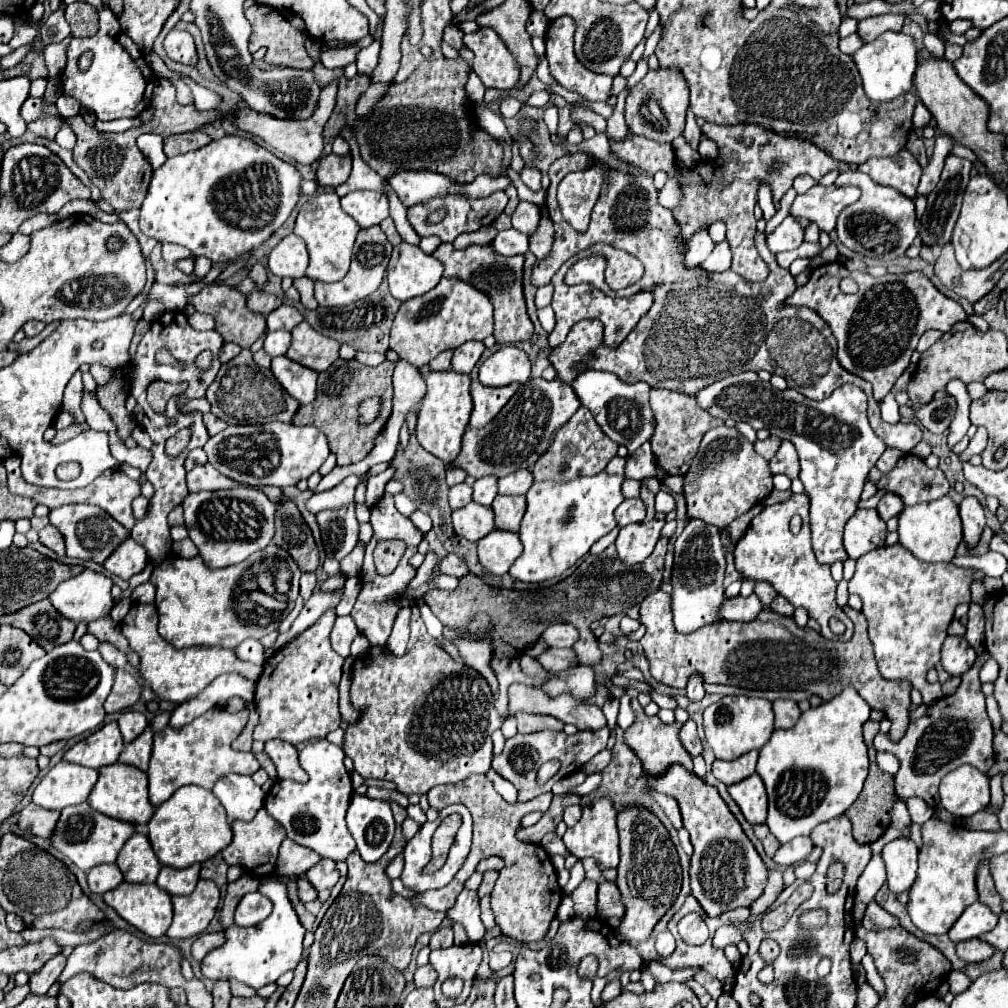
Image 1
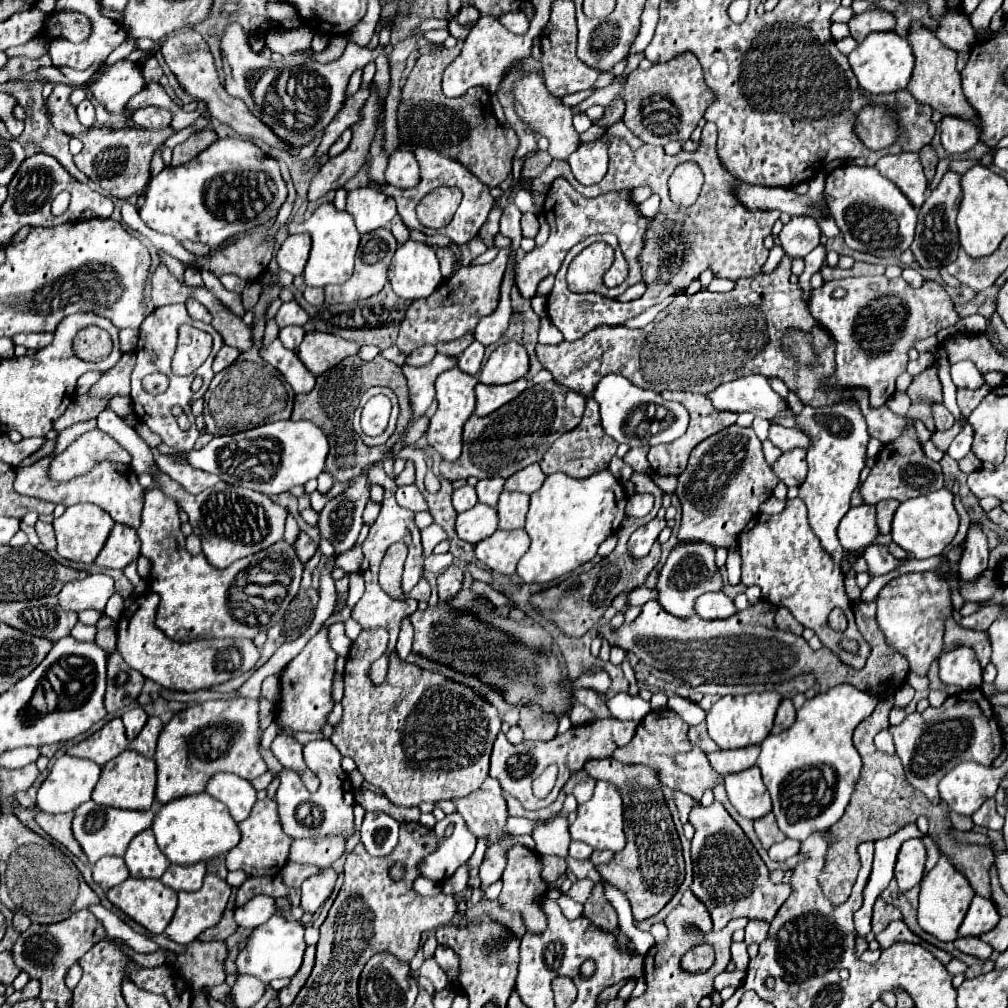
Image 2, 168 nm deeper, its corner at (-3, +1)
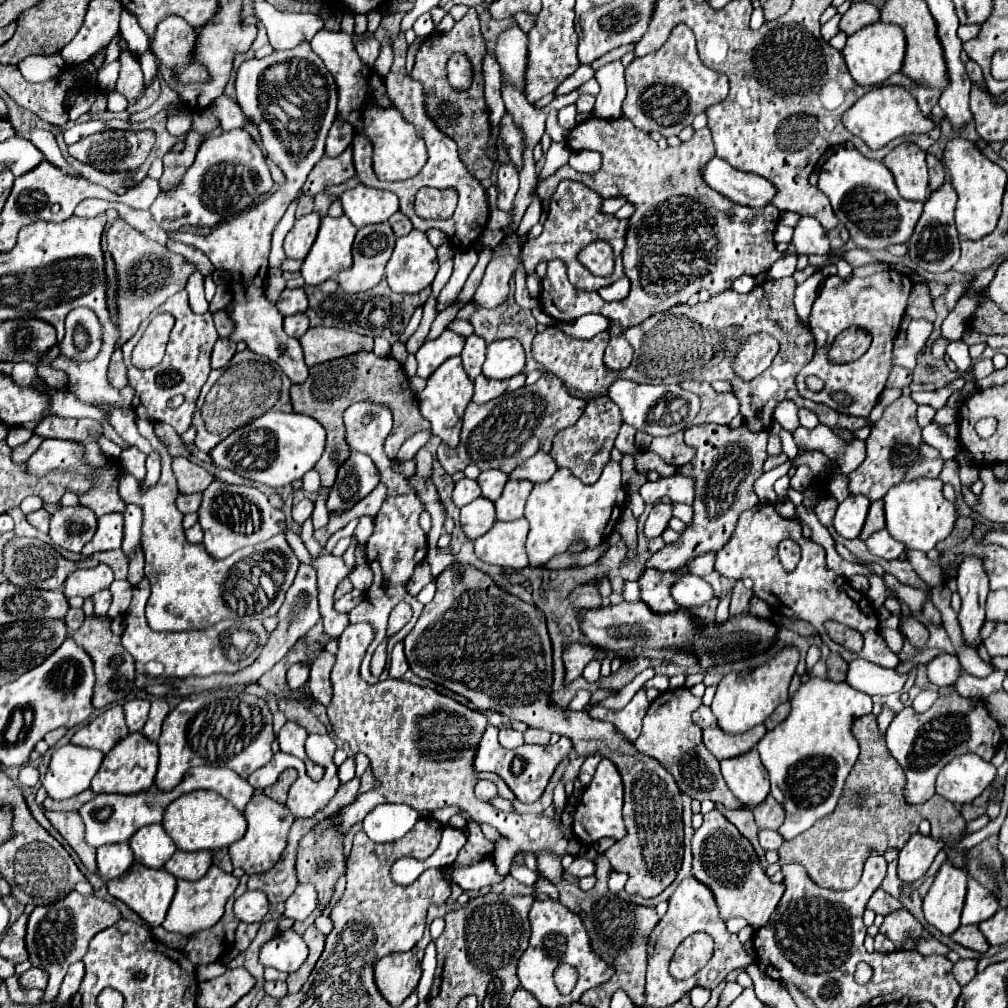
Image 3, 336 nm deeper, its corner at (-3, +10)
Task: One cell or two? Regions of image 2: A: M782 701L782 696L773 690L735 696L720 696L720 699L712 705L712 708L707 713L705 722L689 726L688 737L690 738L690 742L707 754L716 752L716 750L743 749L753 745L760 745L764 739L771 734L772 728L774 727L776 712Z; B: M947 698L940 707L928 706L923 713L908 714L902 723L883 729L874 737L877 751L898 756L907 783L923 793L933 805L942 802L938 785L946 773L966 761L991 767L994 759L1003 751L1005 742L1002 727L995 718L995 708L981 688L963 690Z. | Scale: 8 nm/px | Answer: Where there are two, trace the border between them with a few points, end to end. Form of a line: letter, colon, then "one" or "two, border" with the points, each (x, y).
A: two, border (705, 722), (707, 734), (719, 749)
B: two, border (889, 728), (888, 732), (894, 746), (895, 755)

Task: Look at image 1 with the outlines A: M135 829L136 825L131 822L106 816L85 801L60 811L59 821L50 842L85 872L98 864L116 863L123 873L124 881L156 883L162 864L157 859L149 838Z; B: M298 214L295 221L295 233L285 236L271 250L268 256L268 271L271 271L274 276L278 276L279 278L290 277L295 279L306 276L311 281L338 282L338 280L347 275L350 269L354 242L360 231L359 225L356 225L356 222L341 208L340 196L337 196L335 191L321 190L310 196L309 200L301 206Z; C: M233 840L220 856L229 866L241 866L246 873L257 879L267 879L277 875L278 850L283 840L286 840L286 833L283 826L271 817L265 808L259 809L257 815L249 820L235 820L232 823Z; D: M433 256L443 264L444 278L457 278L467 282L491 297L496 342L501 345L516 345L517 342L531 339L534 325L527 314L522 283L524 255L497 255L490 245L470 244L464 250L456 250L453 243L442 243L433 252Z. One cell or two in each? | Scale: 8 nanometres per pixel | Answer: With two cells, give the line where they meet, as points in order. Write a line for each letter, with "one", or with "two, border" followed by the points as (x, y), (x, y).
A: two, border (135, 830), (119, 850), (116, 862)
B: two, border (293, 233), (298, 235), (306, 245), (308, 260), (304, 272), (305, 275)
C: one
D: one

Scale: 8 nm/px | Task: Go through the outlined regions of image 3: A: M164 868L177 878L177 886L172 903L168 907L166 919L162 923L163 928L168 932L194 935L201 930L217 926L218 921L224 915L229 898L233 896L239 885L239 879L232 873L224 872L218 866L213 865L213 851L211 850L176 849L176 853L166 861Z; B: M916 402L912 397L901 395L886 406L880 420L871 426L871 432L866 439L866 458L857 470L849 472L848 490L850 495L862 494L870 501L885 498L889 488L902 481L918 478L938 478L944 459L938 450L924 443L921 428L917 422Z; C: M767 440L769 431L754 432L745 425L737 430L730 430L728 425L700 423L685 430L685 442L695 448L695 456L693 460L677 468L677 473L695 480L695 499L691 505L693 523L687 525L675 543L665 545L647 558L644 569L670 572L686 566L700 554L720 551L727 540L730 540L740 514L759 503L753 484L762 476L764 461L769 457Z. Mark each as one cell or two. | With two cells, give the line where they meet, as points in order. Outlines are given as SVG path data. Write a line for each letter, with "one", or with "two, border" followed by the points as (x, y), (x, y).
A: two, border (213, 865), (198, 879), (177, 879)
B: one
C: one

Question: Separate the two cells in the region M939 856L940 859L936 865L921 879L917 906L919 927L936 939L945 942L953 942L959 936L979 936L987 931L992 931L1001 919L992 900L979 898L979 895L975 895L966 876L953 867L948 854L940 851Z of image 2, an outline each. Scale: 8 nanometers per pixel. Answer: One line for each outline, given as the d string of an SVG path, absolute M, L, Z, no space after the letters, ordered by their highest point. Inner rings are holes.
M945 852L939 853L938 862L924 874L920 883L920 897L917 908L917 923L923 931L930 933L940 941L953 942L958 935L958 928L968 912L970 902L975 896L966 876L956 870Z
M975 895L958 928L958 935L962 937L982 935L992 931L1000 919L1001 915L998 914L991 899L979 898L979 895Z

